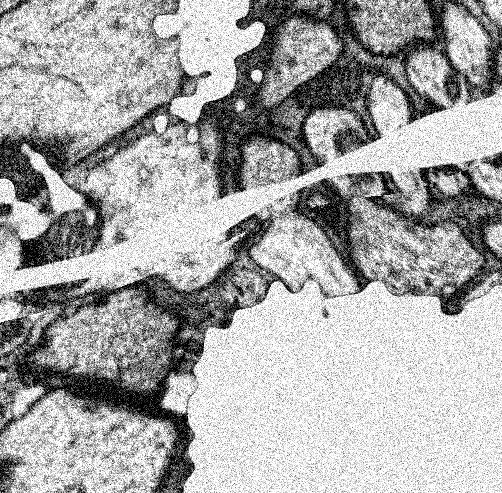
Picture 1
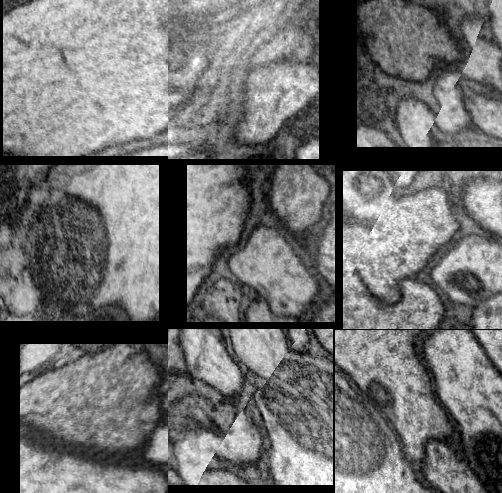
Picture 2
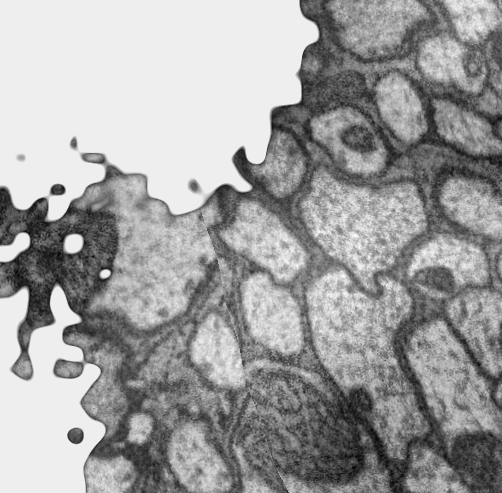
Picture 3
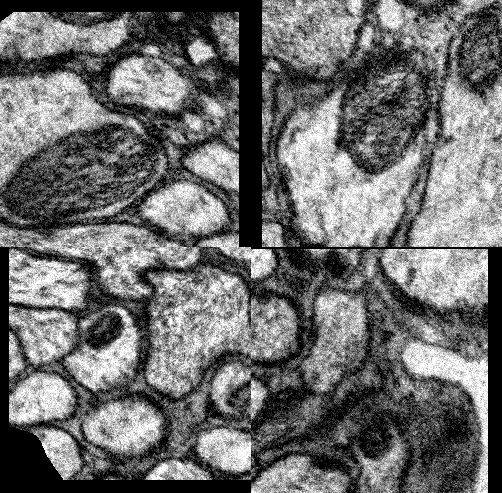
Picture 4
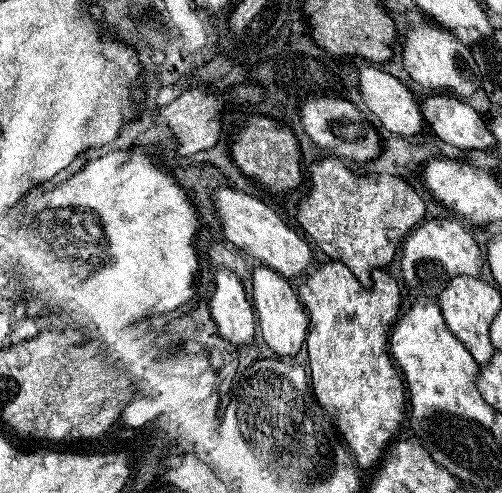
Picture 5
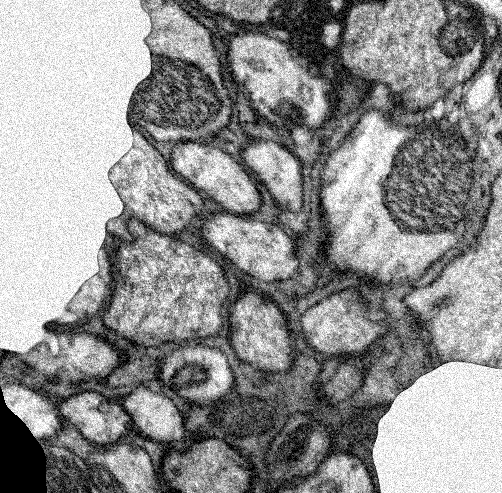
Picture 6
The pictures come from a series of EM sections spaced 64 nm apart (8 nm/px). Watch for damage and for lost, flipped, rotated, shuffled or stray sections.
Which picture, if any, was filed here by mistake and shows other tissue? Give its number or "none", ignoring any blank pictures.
none

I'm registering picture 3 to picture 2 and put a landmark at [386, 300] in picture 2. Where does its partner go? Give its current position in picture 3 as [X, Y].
[371, 297]

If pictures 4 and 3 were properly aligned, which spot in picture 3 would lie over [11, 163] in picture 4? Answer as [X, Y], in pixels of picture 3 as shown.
[322, 487]

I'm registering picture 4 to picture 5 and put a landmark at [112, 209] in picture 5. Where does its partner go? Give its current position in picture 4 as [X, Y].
[362, 176]

